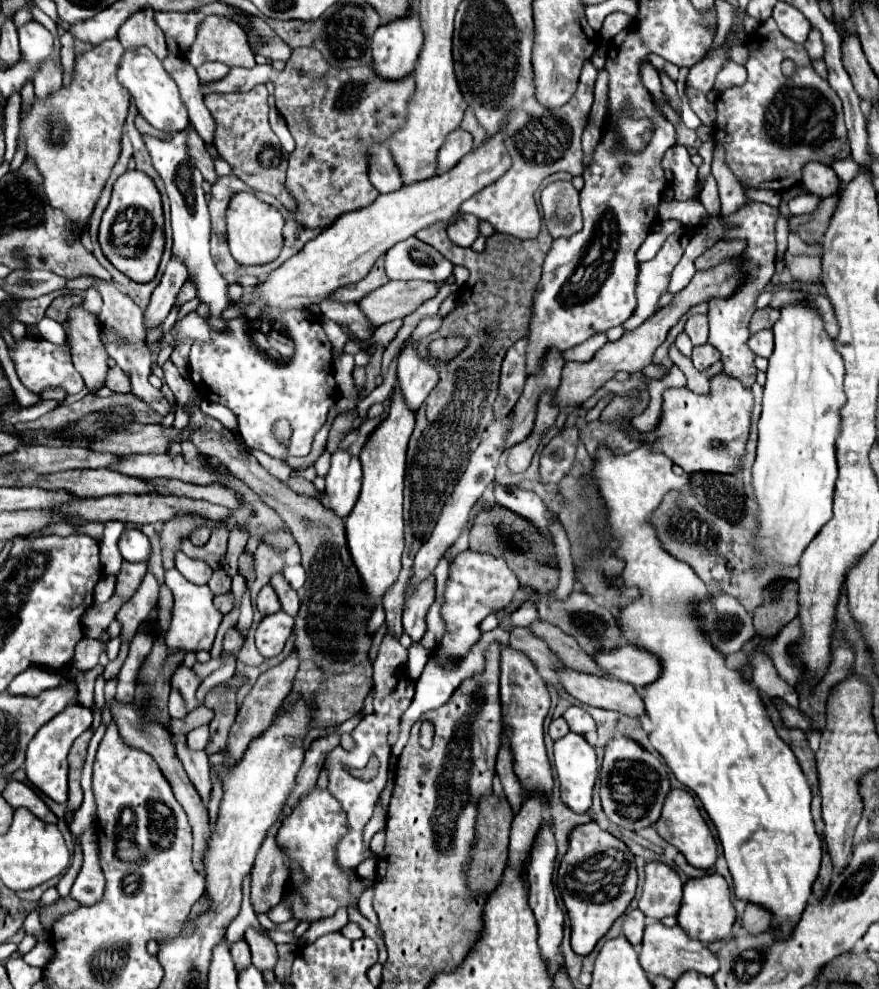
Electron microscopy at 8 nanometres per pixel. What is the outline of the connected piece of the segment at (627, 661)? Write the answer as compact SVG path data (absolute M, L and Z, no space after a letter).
M624 645L614 653L594 653L594 659L608 675L622 683L630 683L636 689L654 683L662 673L660 659L638 645Z

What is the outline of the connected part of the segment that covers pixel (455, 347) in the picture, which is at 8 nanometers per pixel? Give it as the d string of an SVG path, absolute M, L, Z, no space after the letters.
M442 337L442 339L436 339L428 345L428 353L432 359L438 359L442 363L450 363L466 347L468 347L466 337Z

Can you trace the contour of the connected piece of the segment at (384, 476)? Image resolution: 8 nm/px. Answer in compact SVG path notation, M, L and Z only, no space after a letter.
M396 385L390 415L376 427L376 431L370 435L368 443L360 453L364 471L362 493L358 505L346 519L348 547L354 557L354 565L358 565L358 573L362 573L366 591L370 593L372 599L372 607L376 607L376 603L384 597L386 589L398 579L400 573L400 557L404 549L404 469L406 469L406 445L412 429L414 429L414 413L406 409L406 403L402 401L400 389Z

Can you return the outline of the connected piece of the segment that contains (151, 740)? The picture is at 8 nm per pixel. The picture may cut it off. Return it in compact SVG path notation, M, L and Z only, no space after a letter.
M112 705L112 715L118 717L118 729L122 729L122 737L126 737L126 741L130 741L134 747L150 753L154 757L154 761L160 765L162 773L166 781L170 783L174 797L178 799L178 803L184 807L188 819L190 819L190 827L192 827L192 837L194 837L194 849L192 849L192 865L200 875L204 873L204 855L208 851L208 839L210 839L210 823L208 823L208 811L198 795L198 791L194 789L192 781L188 779L186 771L182 769L182 763L178 761L178 755L174 753L174 739L170 737L170 733L166 733L166 729L162 729L160 725L156 725L154 721L146 721L140 713L138 707L130 707L126 705L126 709L118 709L118 705Z

